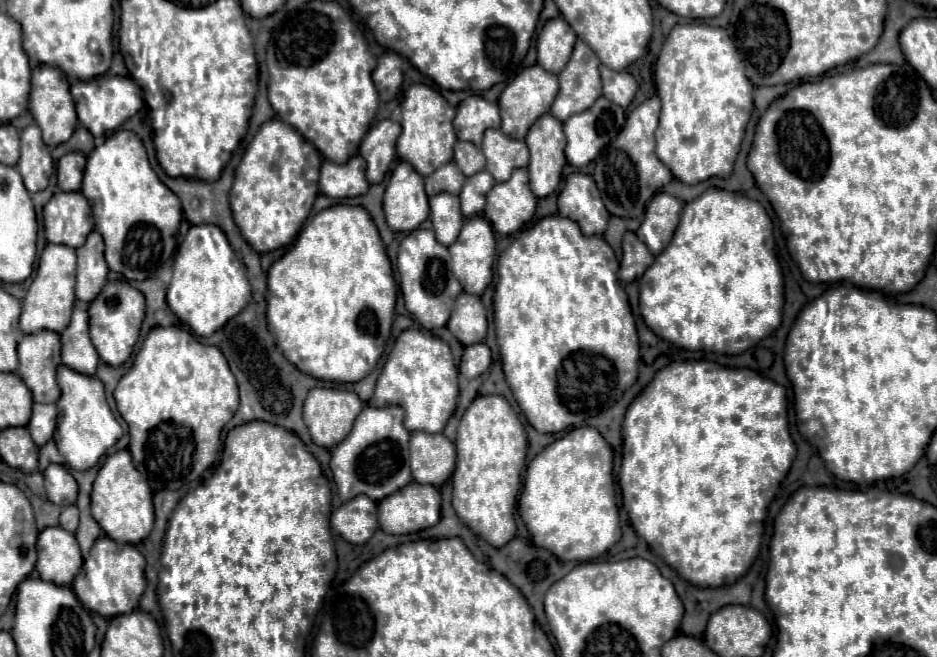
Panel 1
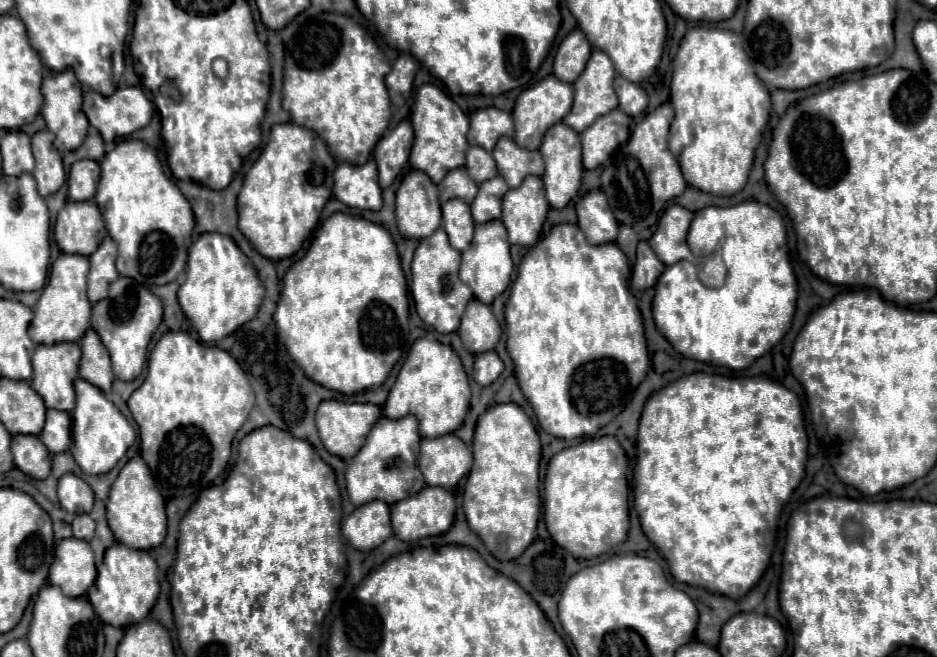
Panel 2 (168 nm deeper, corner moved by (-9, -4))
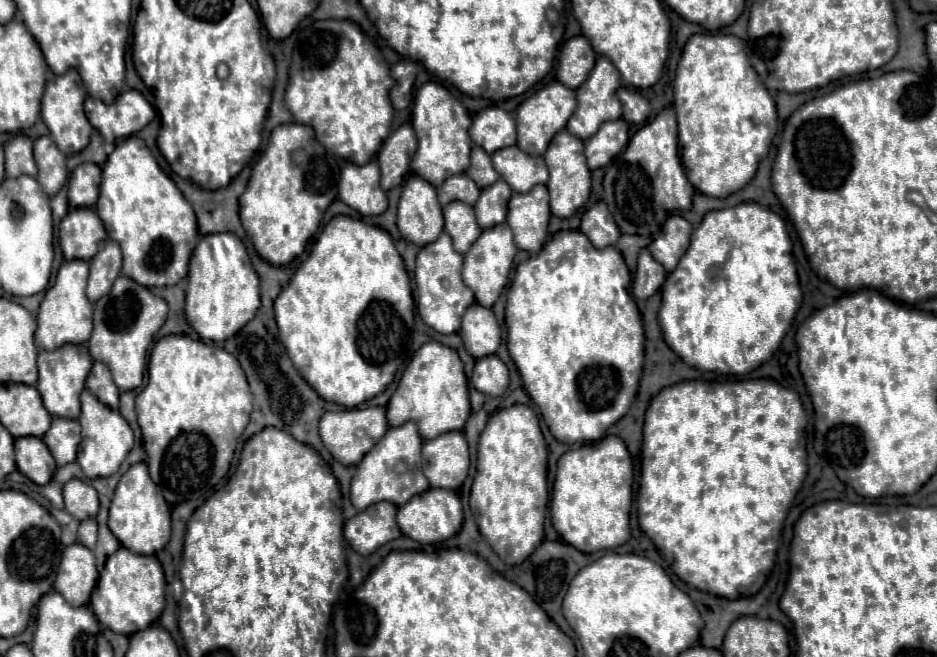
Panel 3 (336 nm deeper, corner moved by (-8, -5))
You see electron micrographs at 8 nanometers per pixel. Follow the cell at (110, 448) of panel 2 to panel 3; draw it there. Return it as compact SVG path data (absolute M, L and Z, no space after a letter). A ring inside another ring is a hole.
M87 388L81 392L81 414L79 414L79 424L81 424L81 456L77 456L77 462L87 478L99 478L99 476L111 476L119 470L121 462L133 448L133 430L127 424L127 420L117 412L99 402Z

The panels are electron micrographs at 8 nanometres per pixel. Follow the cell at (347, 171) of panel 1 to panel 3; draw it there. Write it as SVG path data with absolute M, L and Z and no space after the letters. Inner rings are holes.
M375 160L363 166L347 164L339 180L339 200L363 216L385 212L387 196L379 186L379 164Z

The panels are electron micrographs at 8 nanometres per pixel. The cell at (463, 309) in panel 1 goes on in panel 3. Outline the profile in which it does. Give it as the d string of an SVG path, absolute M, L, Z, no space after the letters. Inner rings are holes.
M471 304L463 316L461 338L465 350L473 358L483 358L487 354L495 354L501 344L501 328L491 308Z

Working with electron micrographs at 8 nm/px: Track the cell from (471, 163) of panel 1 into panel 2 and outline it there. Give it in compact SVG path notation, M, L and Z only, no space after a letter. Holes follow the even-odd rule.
M470 147L468 149L468 153L466 153L466 171L476 183L488 181L488 179L498 175L496 161L492 159L492 155L486 149L480 149L480 147Z

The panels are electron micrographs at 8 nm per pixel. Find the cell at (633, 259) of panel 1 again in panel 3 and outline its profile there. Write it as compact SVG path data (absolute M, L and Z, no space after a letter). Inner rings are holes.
M643 248L639 254L637 270L635 270L633 296L637 300L645 300L645 298L653 296L661 288L665 276L667 276L665 268L659 262L655 262L655 258L651 256L651 252L647 248Z

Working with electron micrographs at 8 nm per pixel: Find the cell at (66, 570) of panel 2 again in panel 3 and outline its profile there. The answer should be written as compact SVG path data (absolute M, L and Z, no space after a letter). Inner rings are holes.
M71 544L63 550L53 588L63 594L71 606L83 606L89 602L97 576L93 552L83 544Z

